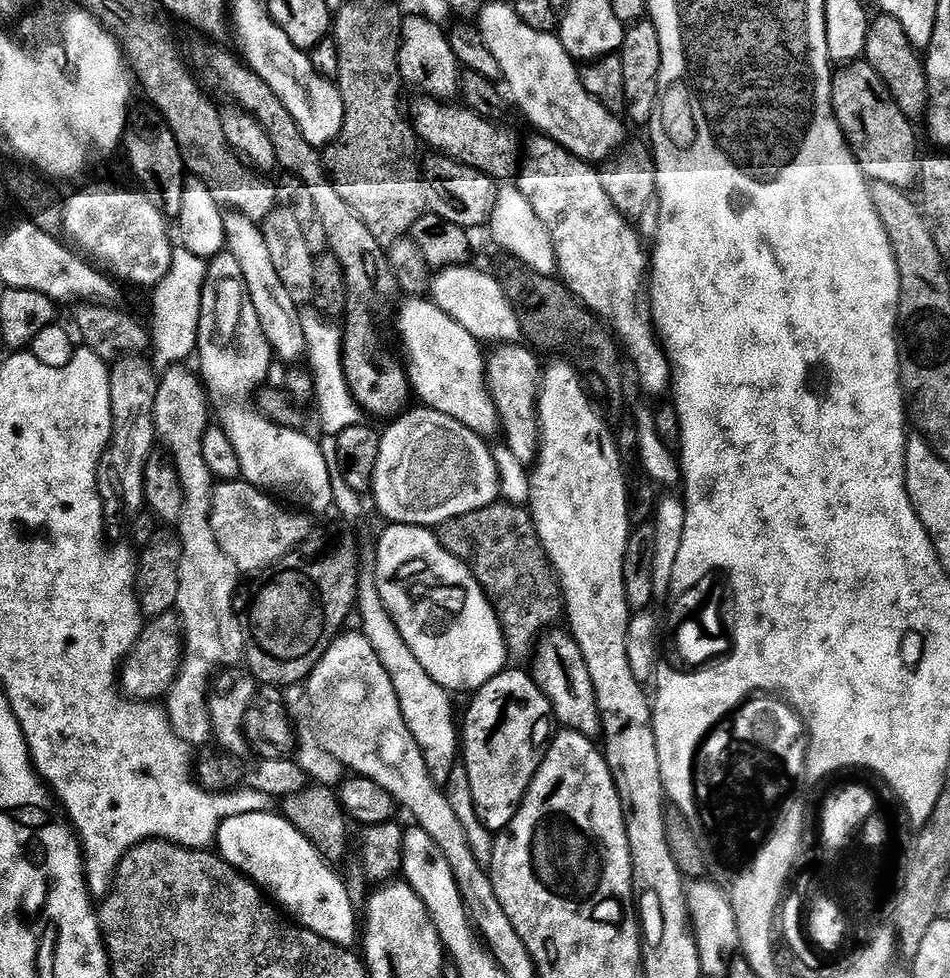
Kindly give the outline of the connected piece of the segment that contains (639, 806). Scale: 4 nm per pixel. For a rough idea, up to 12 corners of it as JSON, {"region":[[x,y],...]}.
{"region":[[612,724],[604,753],[629,810],[639,877],[664,938],[688,924],[668,843],[663,757],[648,724]]}

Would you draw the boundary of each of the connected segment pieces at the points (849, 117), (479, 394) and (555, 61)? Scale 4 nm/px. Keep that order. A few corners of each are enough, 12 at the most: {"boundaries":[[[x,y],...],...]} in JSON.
{"boundaries":[[[867,62],[832,77],[832,109],[873,181],[918,180],[916,132]],[[428,298],[400,308],[411,387],[501,431],[481,341]],[[511,3],[478,27],[525,118],[589,162],[625,143],[559,35]]]}

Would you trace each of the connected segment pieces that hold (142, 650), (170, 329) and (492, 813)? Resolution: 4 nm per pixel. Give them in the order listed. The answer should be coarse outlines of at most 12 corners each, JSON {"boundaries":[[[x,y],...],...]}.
{"boundaries":[[[181,618],[151,619],[120,668],[123,693],[154,702],[175,687]],[[173,249],[152,290],[157,364],[185,363],[199,347],[203,261]],[[515,666],[471,697],[476,800],[511,829],[556,738],[551,699]]]}

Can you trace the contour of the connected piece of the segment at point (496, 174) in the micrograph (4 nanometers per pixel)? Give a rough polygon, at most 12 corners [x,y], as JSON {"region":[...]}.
{"region":[[420,98],[416,135],[497,182],[521,167],[515,134],[475,107]]}

